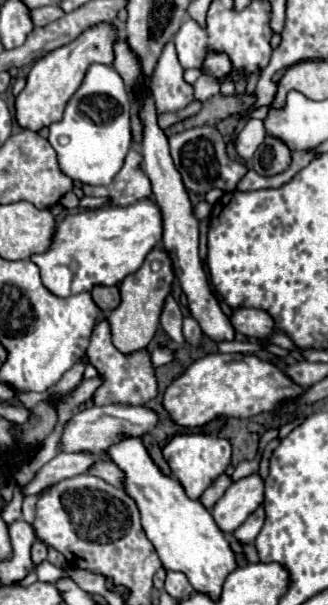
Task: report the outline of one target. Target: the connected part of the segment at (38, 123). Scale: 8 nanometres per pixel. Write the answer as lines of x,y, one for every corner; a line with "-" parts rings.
96,23
82,31
72,43
62,45
50,53
46,53
42,59
38,59
26,79
24,91
16,97
16,121
30,131
40,131
42,127
48,127
54,121
62,119
64,107
68,99
76,93
80,87
88,65
92,63
104,63
112,65
114,61
114,43
118,39
118,31
110,23

